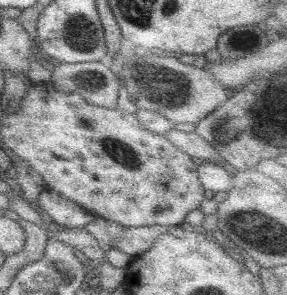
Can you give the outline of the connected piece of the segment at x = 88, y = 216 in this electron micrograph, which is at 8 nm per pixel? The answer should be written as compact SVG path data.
M51 189L38 193L38 205L55 223L66 228L81 228L96 218L90 211L82 209L74 201L61 197Z

